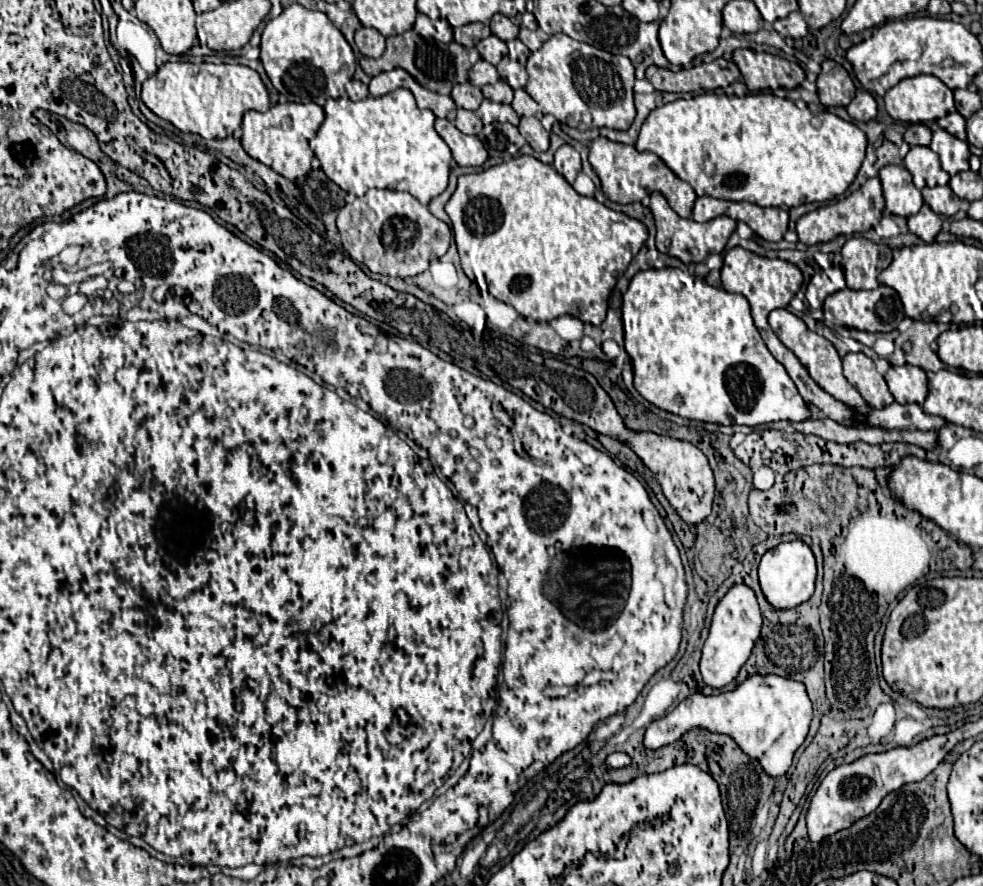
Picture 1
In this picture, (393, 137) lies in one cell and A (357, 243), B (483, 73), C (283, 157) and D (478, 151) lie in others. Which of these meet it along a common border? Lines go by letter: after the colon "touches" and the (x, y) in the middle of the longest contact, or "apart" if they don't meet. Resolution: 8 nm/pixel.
A: touches (395, 190)
B: apart
C: touches (316, 132)
D: touches (443, 140)

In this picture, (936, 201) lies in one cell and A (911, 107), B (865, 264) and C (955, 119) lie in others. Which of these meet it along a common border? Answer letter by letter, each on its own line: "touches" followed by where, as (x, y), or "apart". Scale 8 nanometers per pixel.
A: apart
B: apart
C: apart

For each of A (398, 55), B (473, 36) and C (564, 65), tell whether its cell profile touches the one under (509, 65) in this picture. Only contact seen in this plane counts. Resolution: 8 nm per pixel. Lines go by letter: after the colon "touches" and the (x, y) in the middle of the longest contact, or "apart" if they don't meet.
A: apart
B: apart
C: touches (528, 76)

